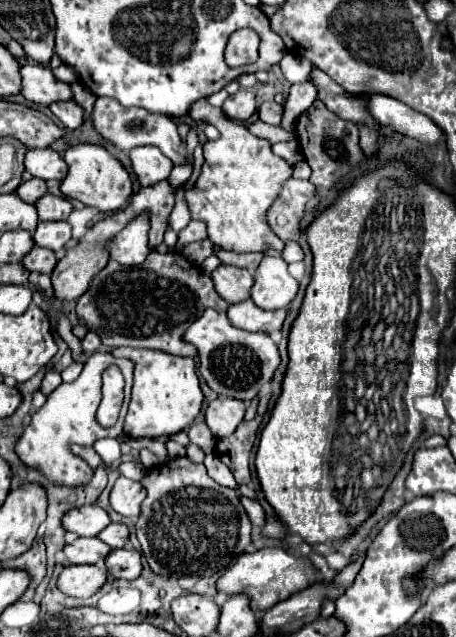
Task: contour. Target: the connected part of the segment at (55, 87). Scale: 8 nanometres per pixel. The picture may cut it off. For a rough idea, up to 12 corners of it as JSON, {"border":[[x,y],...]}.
{"border":[[22,65],[22,95],[40,105],[70,101],[50,69]]}

